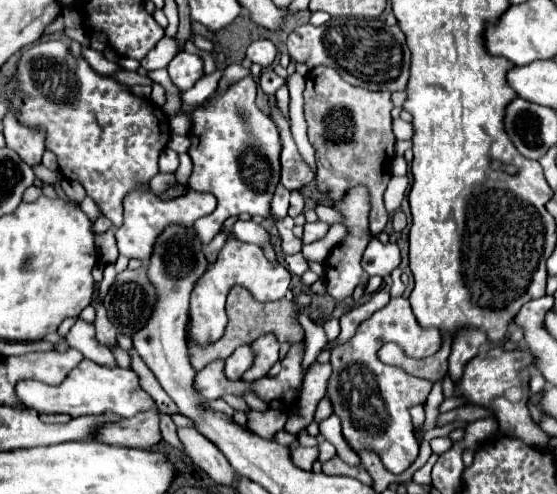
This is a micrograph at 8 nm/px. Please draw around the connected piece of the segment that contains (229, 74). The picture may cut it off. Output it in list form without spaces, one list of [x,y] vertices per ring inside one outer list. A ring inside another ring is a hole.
[[[231,64],[231,66],[227,66],[227,68],[225,68],[225,74],[223,74],[223,78],[221,78],[221,82],[219,82],[217,90],[221,92],[221,88],[225,88],[229,82],[241,80],[241,78],[245,78],[245,76],[249,76],[249,74],[251,74],[251,70],[249,70],[249,68],[243,68],[241,64]]]

